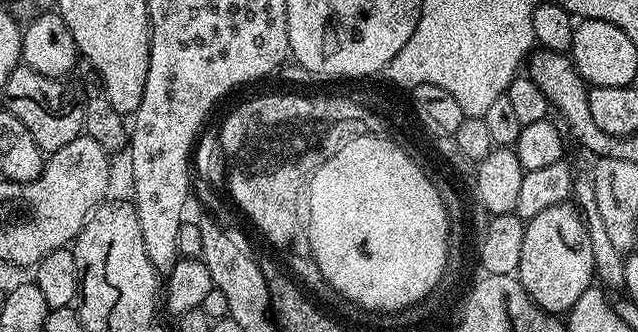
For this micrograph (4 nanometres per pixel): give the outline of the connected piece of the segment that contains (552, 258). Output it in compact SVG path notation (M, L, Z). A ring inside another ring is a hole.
M564 201L525 221L523 255L519 255L516 278L540 309L554 315L568 314L594 284L591 239L577 206Z

